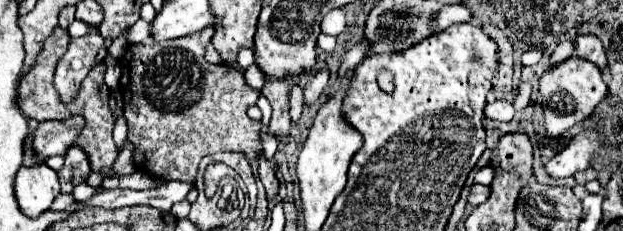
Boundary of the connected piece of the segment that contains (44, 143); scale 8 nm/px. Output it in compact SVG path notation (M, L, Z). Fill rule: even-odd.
M72 117L66 121L46 121L40 123L32 135L34 155L38 161L44 161L52 155L64 155L70 143L78 137L84 127L82 117Z

